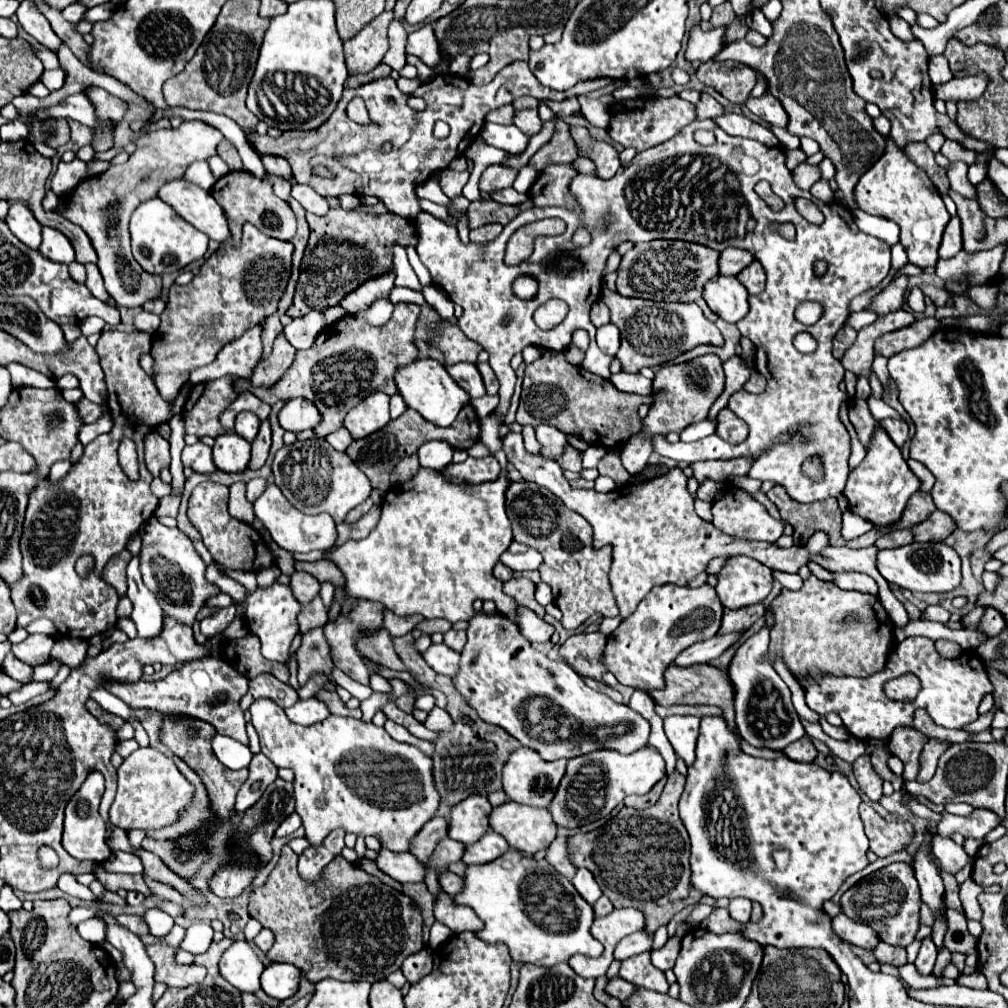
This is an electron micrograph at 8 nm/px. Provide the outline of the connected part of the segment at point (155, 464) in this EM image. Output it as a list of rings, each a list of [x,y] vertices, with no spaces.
[[[157,431],[147,434],[144,441],[145,464],[153,476],[159,476],[161,468],[169,466],[169,442]]]

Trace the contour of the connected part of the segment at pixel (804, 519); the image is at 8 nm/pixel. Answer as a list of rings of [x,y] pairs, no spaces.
[[[775,486],[773,490],[767,492],[767,496],[769,496],[769,500],[771,500],[773,504],[777,504],[779,512],[781,512],[781,518],[785,518],[787,522],[793,524],[793,528],[795,528],[793,538],[795,538],[795,544],[799,544],[799,546],[807,540],[807,534],[811,534],[811,530],[825,530],[825,532],[829,534],[833,546],[843,546],[843,544],[847,544],[849,548],[867,548],[867,546],[871,546],[871,544],[875,544],[875,540],[881,536],[877,530],[871,530],[871,532],[867,532],[867,534],[863,534],[863,536],[859,536],[859,538],[855,538],[855,540],[845,540],[845,538],[841,536],[841,510],[839,510],[839,506],[837,506],[837,498],[827,498],[827,500],[819,500],[819,502],[801,504],[801,502],[793,500],[793,498],[783,490],[783,486]]]

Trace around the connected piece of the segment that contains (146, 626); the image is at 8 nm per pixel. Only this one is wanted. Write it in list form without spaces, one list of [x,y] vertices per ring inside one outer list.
[[[135,554],[127,566],[127,582],[129,590],[127,596],[133,602],[131,620],[137,626],[137,636],[143,640],[157,638],[163,632],[163,612],[159,610],[159,602],[147,590],[141,580],[141,554]]]

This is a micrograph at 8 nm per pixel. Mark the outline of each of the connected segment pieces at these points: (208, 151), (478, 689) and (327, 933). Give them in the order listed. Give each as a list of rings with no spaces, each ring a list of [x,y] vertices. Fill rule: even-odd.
[[[187,120],[179,128],[157,130],[137,136],[137,150],[121,166],[111,166],[99,176],[89,176],[79,182],[65,198],[59,198],[59,204],[53,212],[63,218],[79,224],[93,242],[97,252],[97,266],[103,274],[107,292],[115,298],[119,306],[143,306],[147,300],[161,296],[161,278],[147,274],[129,254],[129,218],[131,212],[145,200],[155,198],[159,188],[171,180],[183,178],[185,170],[195,160],[207,160],[215,154],[217,144],[223,140],[223,134],[199,120]]]
[[[475,612],[469,618],[469,628],[467,628],[467,644],[461,652],[461,668],[459,674],[453,678],[455,688],[461,692],[461,696],[465,696],[465,700],[477,710],[477,714],[485,720],[491,722],[495,726],[503,726],[507,732],[511,732],[523,746],[527,748],[535,748],[539,750],[539,754],[543,754],[543,758],[547,760],[555,760],[555,758],[575,758],[579,754],[587,754],[591,750],[599,750],[599,748],[609,748],[609,750],[619,750],[623,754],[631,754],[639,748],[643,748],[649,740],[649,732],[651,732],[651,724],[649,720],[645,720],[639,712],[631,710],[627,704],[619,704],[615,700],[611,700],[607,694],[601,694],[593,688],[589,688],[585,684],[583,678],[579,678],[579,674],[575,674],[575,670],[571,670],[571,666],[567,666],[565,662],[555,662],[549,660],[543,652],[535,650],[529,640],[519,632],[517,624],[511,622],[507,616],[503,614],[485,614],[485,612]],[[529,696],[543,696],[547,698],[551,704],[559,706],[561,712],[565,712],[565,716],[573,718],[579,726],[579,732],[571,732],[569,738],[557,738],[555,742],[547,742],[541,738],[531,738],[525,730],[523,720],[519,718],[519,704],[529,698]]]
[[[283,846],[281,858],[265,884],[249,894],[249,914],[257,918],[263,928],[273,930],[275,934],[275,944],[267,952],[267,958],[271,962],[295,964],[311,982],[323,978],[379,982],[399,970],[407,956],[425,948],[423,914],[413,900],[357,868],[353,862],[347,862],[343,856],[335,858],[335,862],[325,868],[325,876],[319,884],[307,884],[297,872],[297,854],[289,846]]]

